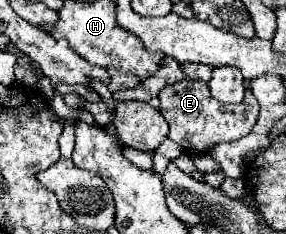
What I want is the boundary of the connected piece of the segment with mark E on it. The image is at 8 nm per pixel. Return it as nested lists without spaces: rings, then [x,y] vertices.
[[[182,80],[166,86],[160,94],[160,112],[170,126],[168,138],[182,146],[184,154],[198,156],[208,154],[208,150],[220,142],[234,142],[252,132],[252,126],[258,118],[258,102],[250,90],[244,94],[244,102],[240,104],[222,104],[210,96],[208,84],[200,80]]]

